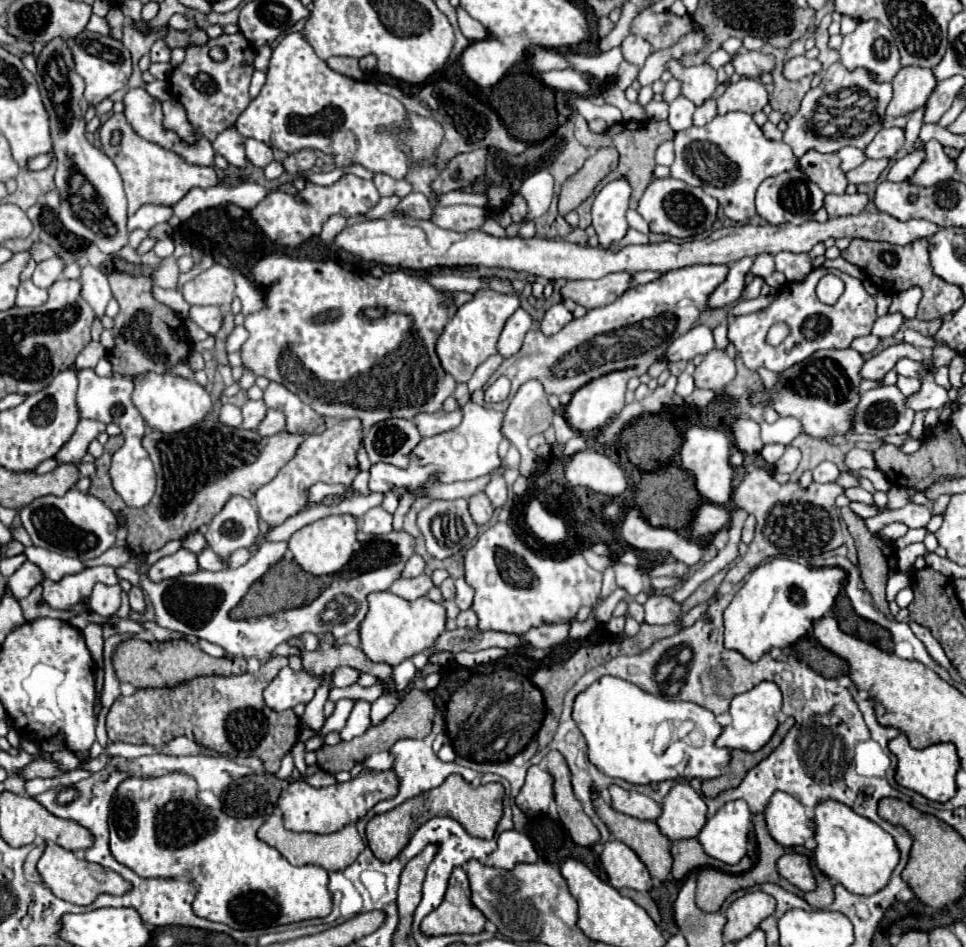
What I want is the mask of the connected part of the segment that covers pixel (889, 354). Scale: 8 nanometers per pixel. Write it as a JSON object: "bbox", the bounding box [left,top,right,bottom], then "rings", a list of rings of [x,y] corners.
{"bbox":[861,344,933,380],"rings":[[[895,344],[885,348],[883,352],[879,352],[877,356],[871,356],[869,360],[865,360],[863,368],[861,368],[861,376],[863,378],[873,378],[873,380],[881,380],[889,370],[893,370],[893,366],[901,360],[901,358],[909,358],[915,362],[921,362],[929,374],[933,374],[933,364],[927,362],[927,356],[915,348],[913,344]]]}

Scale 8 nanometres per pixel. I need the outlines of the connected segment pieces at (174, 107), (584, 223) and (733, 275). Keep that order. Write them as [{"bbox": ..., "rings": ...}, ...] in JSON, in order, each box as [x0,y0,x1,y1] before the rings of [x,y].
[{"bbox":[163,100,193,142],"rings":[[[165,100],[163,102],[163,116],[165,116],[165,128],[171,128],[175,132],[179,132],[179,136],[183,136],[183,140],[193,142],[193,128],[183,112],[183,106],[177,100]]]},{"bbox":[577,198,591,230],"rings":[[[587,198],[579,208],[577,208],[577,214],[579,214],[579,228],[585,230],[587,226],[591,226],[591,198]]]},{"bbox":[709,258,753,310],"rings":[[[743,258],[743,260],[735,262],[735,264],[729,264],[729,276],[727,276],[727,280],[709,298],[709,308],[711,310],[715,310],[715,308],[727,308],[727,306],[731,306],[741,296],[741,292],[745,288],[743,278],[749,272],[751,264],[753,264],[751,258]]]}]

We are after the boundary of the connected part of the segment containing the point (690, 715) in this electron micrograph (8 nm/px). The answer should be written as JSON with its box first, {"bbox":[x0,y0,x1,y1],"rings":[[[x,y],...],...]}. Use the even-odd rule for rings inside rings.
{"bbox":[573,676,731,784],"rings":[[[603,676],[575,696],[573,720],[577,722],[579,730],[583,730],[587,740],[589,762],[595,764],[603,774],[621,778],[631,784],[653,784],[677,778],[711,780],[723,776],[731,762],[731,750],[715,746],[715,740],[723,728],[717,724],[713,712],[693,702],[657,698],[639,686],[615,676]],[[687,720],[693,722],[695,730],[703,734],[701,744],[691,746],[689,736],[671,736],[667,742],[663,742],[661,736],[655,736],[661,722]]]}

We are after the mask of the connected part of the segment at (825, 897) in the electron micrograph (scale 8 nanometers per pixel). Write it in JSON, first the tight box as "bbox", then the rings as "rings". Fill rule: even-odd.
{"bbox":[801,872,835,908],"rings":[[[817,872],[815,874],[817,878],[817,890],[815,892],[801,892],[801,896],[813,906],[813,908],[829,908],[835,900],[835,894],[833,894],[833,884],[831,880],[823,874],[823,872]]]}

